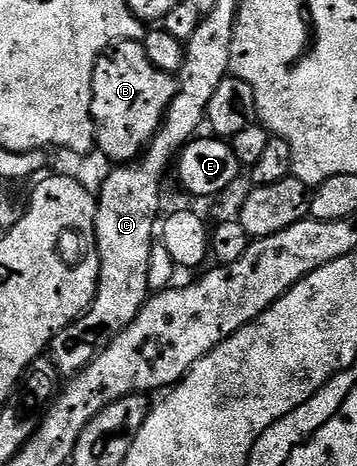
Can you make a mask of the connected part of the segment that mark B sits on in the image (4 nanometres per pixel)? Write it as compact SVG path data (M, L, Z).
M140 41L114 42L101 53L93 69L93 103L91 114L97 135L96 149L102 150L113 164L128 164L141 157L153 135L161 128L173 97L177 95L177 78L161 71L151 62Z

